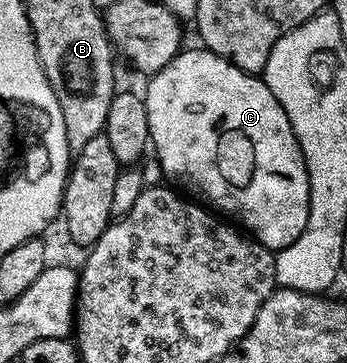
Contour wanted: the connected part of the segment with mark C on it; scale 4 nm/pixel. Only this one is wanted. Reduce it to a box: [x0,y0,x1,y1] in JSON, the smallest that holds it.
[144,47,310,251]

